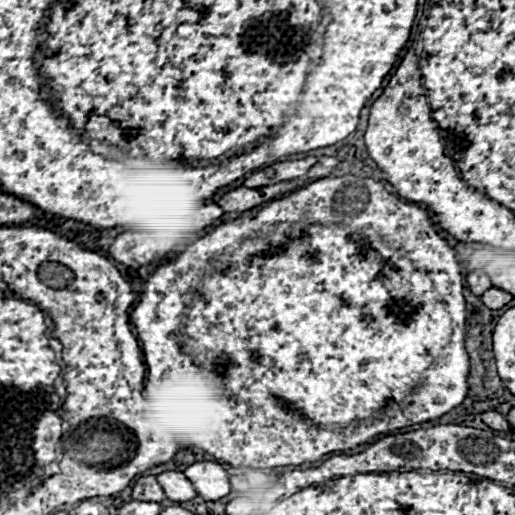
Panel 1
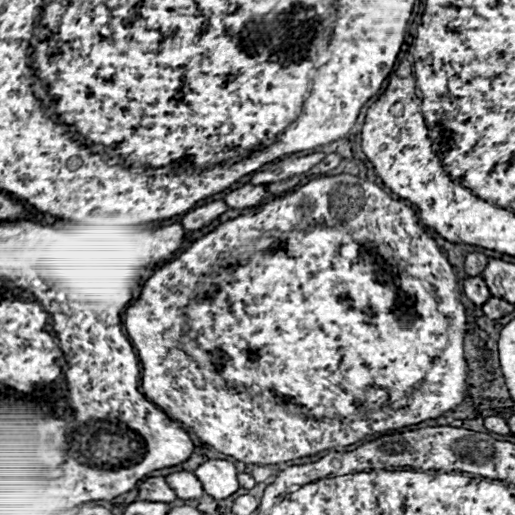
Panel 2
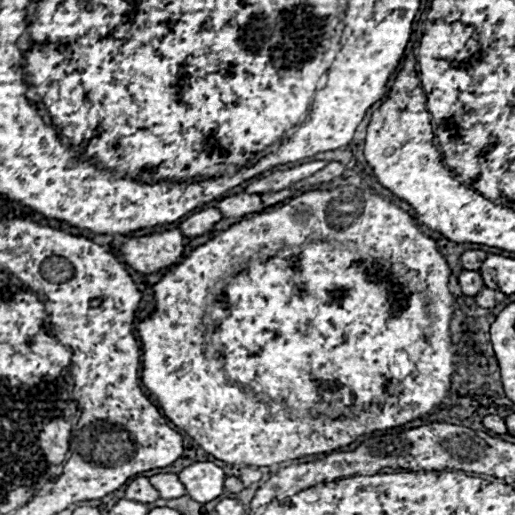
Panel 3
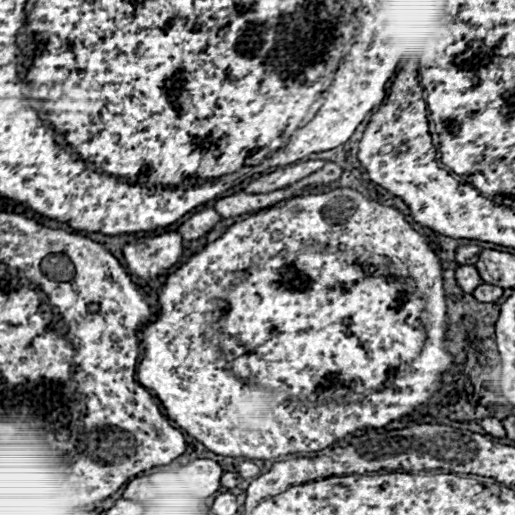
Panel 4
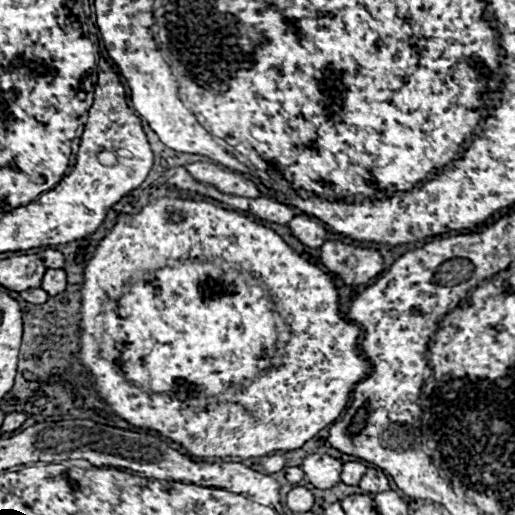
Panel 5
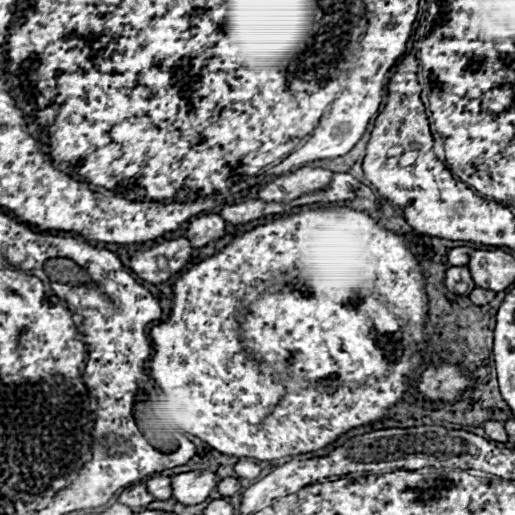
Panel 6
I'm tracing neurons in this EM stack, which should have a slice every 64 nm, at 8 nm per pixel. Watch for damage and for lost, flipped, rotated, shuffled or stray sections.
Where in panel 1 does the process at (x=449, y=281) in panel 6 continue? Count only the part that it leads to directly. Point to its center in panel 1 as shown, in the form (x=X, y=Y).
(x=478, y=282)

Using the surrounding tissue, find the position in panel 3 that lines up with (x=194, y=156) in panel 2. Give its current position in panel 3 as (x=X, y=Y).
(x=189, y=158)

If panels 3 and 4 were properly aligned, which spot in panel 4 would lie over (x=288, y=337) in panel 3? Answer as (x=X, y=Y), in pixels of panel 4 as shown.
(x=289, y=334)

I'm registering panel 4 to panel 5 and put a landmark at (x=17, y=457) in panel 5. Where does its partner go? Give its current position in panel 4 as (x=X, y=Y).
(x=485, y=467)

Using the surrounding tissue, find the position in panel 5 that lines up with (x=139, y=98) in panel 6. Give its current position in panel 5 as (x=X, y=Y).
(x=377, y=103)

